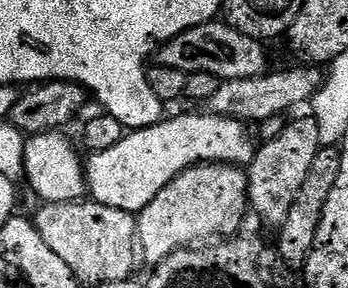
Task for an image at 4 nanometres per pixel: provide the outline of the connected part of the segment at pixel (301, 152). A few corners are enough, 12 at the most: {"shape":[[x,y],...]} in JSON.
{"shape":[[313,116],[261,143],[248,202],[281,219],[323,144]]}

